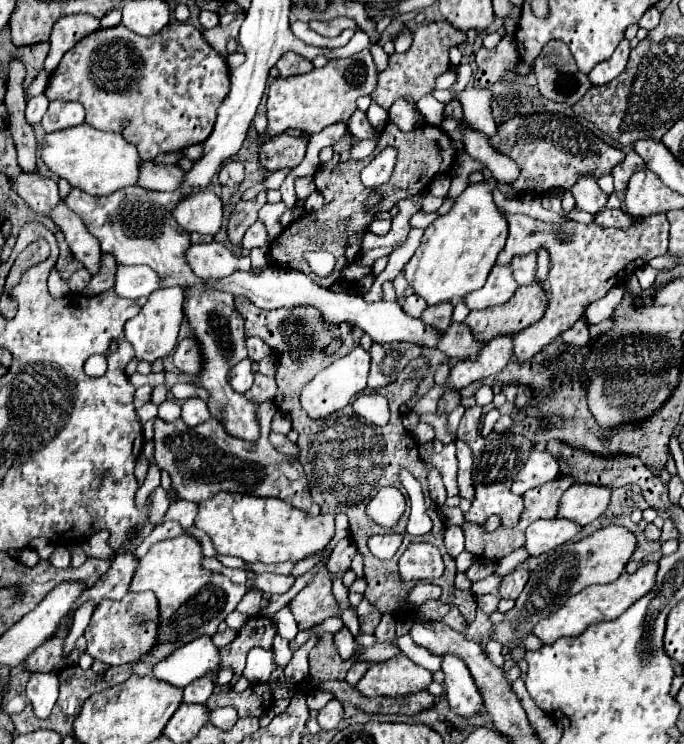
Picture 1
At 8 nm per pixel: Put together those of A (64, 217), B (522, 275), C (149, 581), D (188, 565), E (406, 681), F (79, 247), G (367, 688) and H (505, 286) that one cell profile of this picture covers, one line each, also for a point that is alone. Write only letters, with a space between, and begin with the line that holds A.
A F
B
C D
E G
H

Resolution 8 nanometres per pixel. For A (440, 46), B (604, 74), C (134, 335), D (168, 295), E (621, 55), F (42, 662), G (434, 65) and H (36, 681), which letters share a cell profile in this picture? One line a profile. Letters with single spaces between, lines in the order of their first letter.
A G
B E
C D
F
H

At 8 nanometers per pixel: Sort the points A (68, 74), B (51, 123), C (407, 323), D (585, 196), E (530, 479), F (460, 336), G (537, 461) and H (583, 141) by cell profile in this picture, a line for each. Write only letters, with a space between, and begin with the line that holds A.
A
B
C
D
E G
F
H

